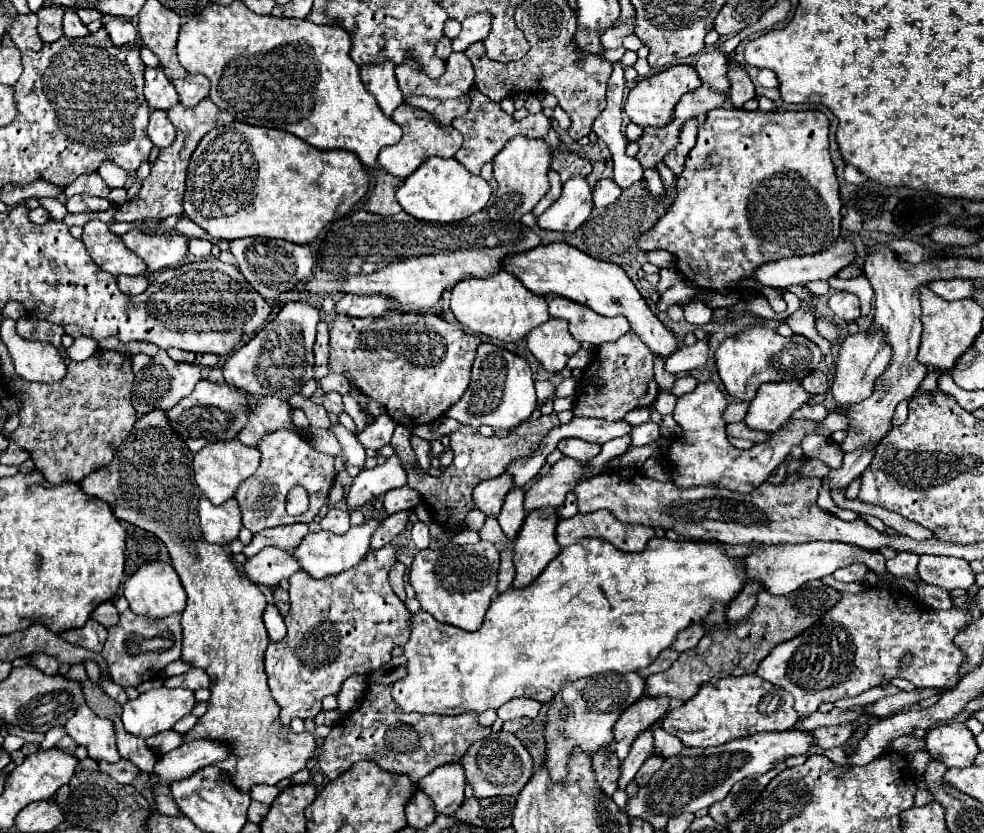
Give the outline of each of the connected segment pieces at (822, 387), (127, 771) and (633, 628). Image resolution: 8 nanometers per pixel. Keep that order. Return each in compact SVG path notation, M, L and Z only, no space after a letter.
M811 371L801 383L803 383L803 387L805 387L811 395L821 395L821 393L827 393L827 389L829 389L827 377L825 377L825 373L821 373L821 371Z
M119 759L117 763L103 763L103 761L99 761L99 769L103 773L111 775L115 781L119 781L123 785L127 785L127 783L131 783L131 781L135 781L139 777L139 769L131 761L127 761L127 759Z
M655 537L647 545L647 551L627 555L615 551L611 543L603 543L601 539L583 539L561 549L557 559L551 561L531 585L523 589L509 587L497 593L477 631L463 631L439 623L425 611L413 613L409 641L403 645L407 675L393 683L393 701L405 713L483 713L489 707L499 709L515 697L547 703L565 681L603 671L639 671L651 665L663 649L671 647L683 627L711 613L717 601L731 601L743 587L743 569L741 559L723 555L717 543L711 541L693 543Z

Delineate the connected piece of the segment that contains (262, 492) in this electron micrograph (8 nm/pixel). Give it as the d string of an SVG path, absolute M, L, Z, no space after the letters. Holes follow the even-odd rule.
M279 429L269 435L265 435L259 441L259 451L261 451L261 463L255 475L251 479L245 479L239 489L235 491L235 499L241 509L241 519L243 527L247 527L251 533L263 531L267 527L277 527L277 525L293 525L293 523L311 523L313 517L319 513L323 505L327 505L329 499L329 489L333 485L335 473L333 473L333 457L323 455L315 451L305 437L301 437L297 431L289 429ZM295 485L309 488L309 509L303 515L291 517L285 511L285 497L289 489Z

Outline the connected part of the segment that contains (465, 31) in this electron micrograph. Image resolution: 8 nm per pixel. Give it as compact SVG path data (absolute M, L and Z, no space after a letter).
M475 15L461 23L461 33L453 39L453 51L465 51L471 43L483 41L491 31L491 17Z

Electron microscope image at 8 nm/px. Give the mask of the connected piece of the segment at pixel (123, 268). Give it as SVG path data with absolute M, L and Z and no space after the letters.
M89 221L83 227L81 241L85 243L87 253L91 255L93 263L97 263L103 271L111 275L141 275L143 263L119 243L119 237L109 231L109 227L101 221Z

